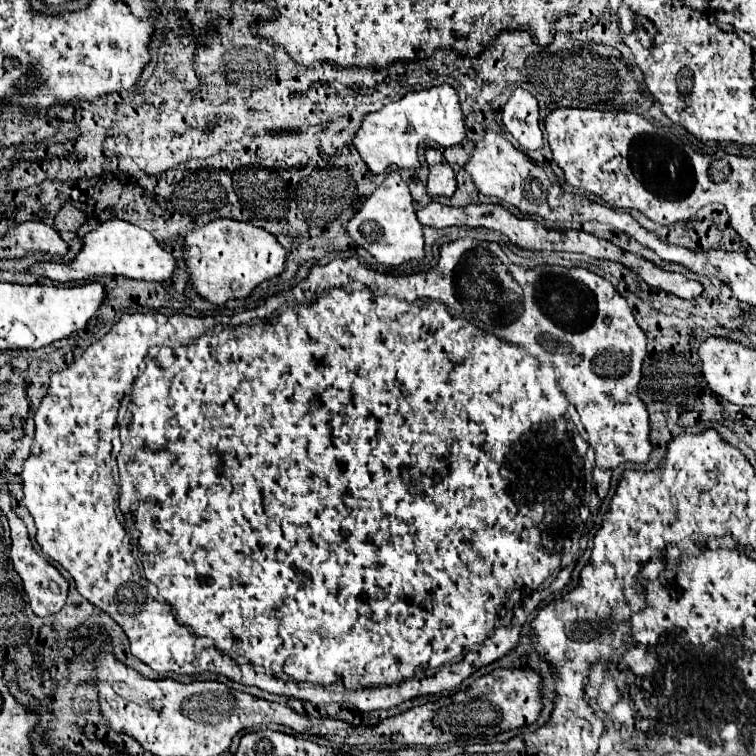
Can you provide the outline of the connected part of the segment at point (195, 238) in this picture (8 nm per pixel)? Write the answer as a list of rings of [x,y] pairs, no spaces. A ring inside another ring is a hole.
[[[215,218],[207,226],[185,234],[183,242],[183,260],[189,268],[191,288],[213,304],[249,296],[255,286],[285,270],[285,256],[285,248],[267,230],[231,218]]]

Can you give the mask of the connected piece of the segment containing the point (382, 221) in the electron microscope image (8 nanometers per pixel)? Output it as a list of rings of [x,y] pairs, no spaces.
[[[389,172],[383,184],[363,202],[363,206],[353,214],[345,226],[351,240],[365,248],[377,262],[387,266],[397,266],[407,260],[423,258],[423,226],[419,224],[413,208],[409,188],[403,184],[399,172]]]

